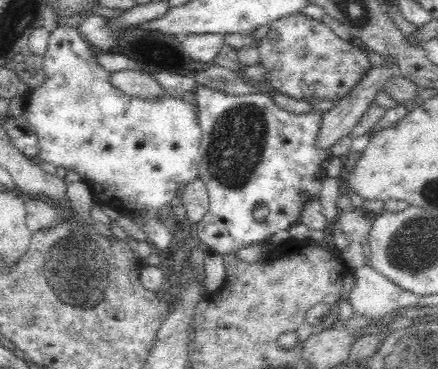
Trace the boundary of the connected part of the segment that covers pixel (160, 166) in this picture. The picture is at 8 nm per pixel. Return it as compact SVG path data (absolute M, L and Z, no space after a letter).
M57 25L56 28L50 32L47 52L44 54L43 70L45 71L43 84L37 86L37 88L30 89L24 97L25 113L23 116L27 119L29 126L38 136L39 150L35 159L37 161L49 162L57 166L62 166L67 170L73 169L75 172L79 173L90 187L93 198L114 215L130 216L138 214L141 216L145 214L147 222L143 224L142 230L147 234L147 242L152 247L166 251L172 237L168 229L163 225L163 219L156 220L156 217L162 217L159 214L159 210L171 203L171 201L178 196L177 190L179 184L189 184L192 180L199 177L199 165L202 159L200 155L202 132L198 121L198 108L183 100L183 96L170 97L169 95L165 95L159 97L157 101L153 101L151 99L139 100L137 97L129 96L121 92L111 84L110 76L112 72L105 70L96 61L95 49L81 36L79 29L74 27L60 27Z

